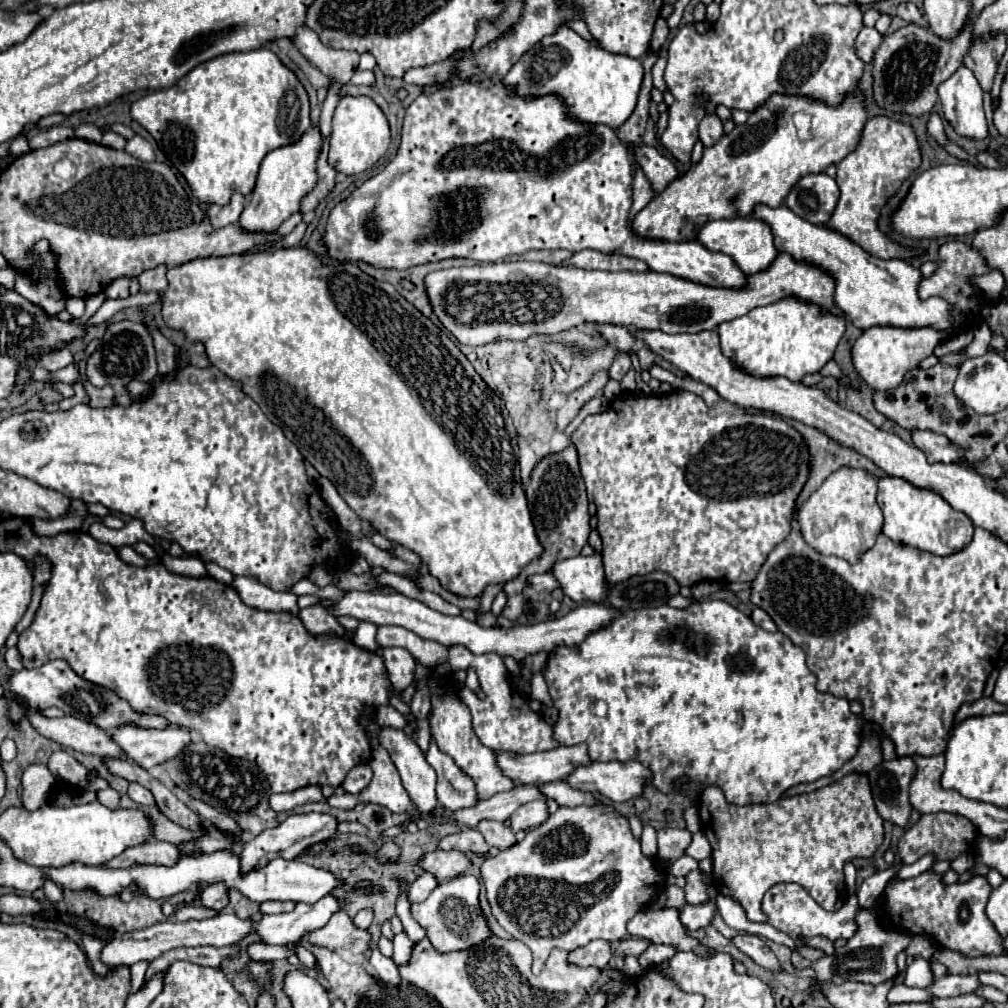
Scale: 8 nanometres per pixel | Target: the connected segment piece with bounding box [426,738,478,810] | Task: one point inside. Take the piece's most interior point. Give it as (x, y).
(456, 790)

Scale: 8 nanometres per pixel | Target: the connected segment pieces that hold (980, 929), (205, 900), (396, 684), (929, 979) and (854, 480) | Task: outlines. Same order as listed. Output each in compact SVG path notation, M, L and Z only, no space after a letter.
M926 870L910 880L900 880L894 876L884 888L880 922L886 930L930 936L938 942L938 946L970 958L998 956L1002 954L1002 940L984 910L990 890L992 886L988 884L986 876L974 876L968 882L954 884L946 884L942 874L934 870Z
M206 886L202 890L202 904L206 908L212 908L212 910L220 910L228 904L228 894L226 894L226 886Z
M384 648L384 664L392 688L402 694L414 682L414 656L406 648Z
M916 956L914 962L908 966L906 976L904 976L904 984L906 986L930 986L934 982L934 976L930 972L928 962L922 956Z
M840 468L830 474L824 484L800 508L800 532L808 546L820 554L836 554L848 562L856 562L862 550L874 546L882 530L882 510L876 504L876 478L864 470Z

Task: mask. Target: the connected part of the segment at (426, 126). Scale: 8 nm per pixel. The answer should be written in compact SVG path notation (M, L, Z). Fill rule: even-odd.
M490 78L476 82L476 84L462 84L448 90L438 90L430 96L420 94L408 108L404 116L402 126L402 140L398 146L396 158L378 174L366 180L362 186L358 186L344 202L336 204L336 208L330 212L324 242L328 246L328 252L336 260L346 262L368 262L376 268L398 268L406 270L418 264L426 262L440 262L446 258L470 258L476 262L498 262L512 254L524 254L528 250L542 250L542 248L564 248L570 252L578 250L598 250L606 254L624 254L638 260L644 260L650 270L654 272L666 272L674 274L686 280L694 280L700 284L712 284L712 286L728 286L738 288L744 284L746 276L738 266L734 266L734 260L726 254L710 252L706 246L702 246L696 240L690 242L668 242L668 240L650 240L642 238L632 230L632 222L628 218L628 212L632 208L632 168L628 150L616 136L616 132L604 124L586 124L568 114L566 102L558 94L544 94L544 96L518 96L514 94L506 84L492 82Z

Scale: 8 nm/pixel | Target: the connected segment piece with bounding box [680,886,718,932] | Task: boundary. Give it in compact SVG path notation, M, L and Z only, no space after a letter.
M710 886L708 888L708 900L702 902L702 904L686 904L680 912L680 922L682 926L688 930L688 932L694 932L698 928L706 928L712 924L716 912L718 912L718 906L716 906L716 888Z

